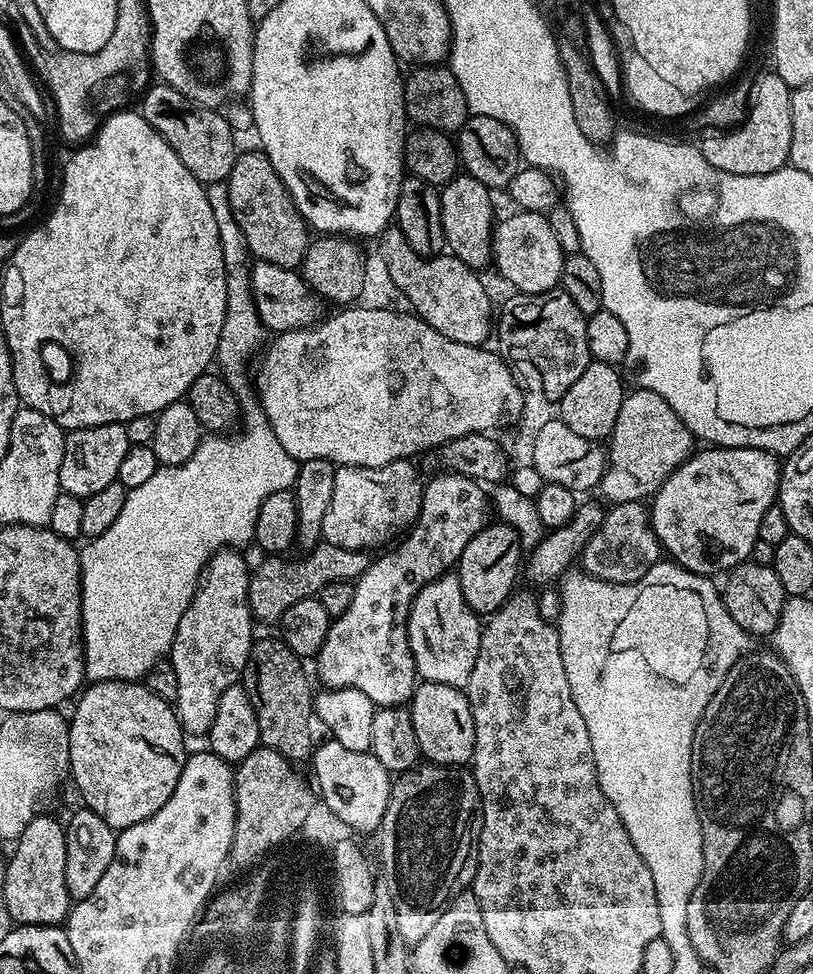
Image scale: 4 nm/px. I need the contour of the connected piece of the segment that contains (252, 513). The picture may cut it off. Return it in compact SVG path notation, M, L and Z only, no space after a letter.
M209 184L207 185L208 197L210 198L210 210L214 210L214 222L218 222L218 238L222 242L222 258L226 266L226 290L228 297L226 298L226 318L222 326L222 338L220 345L216 351L218 364L221 364L223 375L228 381L228 385L232 387L236 394L236 399L240 401L240 410L242 413L242 427L235 434L208 434L200 441L198 450L194 450L194 454L186 462L182 462L178 466L158 466L154 470L154 475L142 482L142 486L134 486L128 489L128 497L122 505L122 514L118 514L118 519L114 521L114 526L110 526L110 530L106 530L106 534L102 534L98 538L87 541L83 547L79 549L80 554L80 613L82 614L82 638L84 639L84 674L89 681L103 682L105 680L131 680L140 682L147 677L148 672L158 663L161 663L171 653L172 643L174 642L174 634L178 630L178 622L182 618L182 614L186 614L186 606L190 606L190 602L196 593L196 586L200 583L200 573L208 567L209 560L212 556L221 550L240 550L243 544L251 545L256 538L256 523L258 522L258 510L262 510L262 502L266 502L266 498L270 498L270 494L278 494L279 492L287 492L295 485L296 475L300 469L300 464L293 456L286 454L286 450L282 446L282 442L278 442L278 438L274 434L274 430L270 426L270 422L266 418L264 409L258 399L257 393L248 385L248 376L244 373L244 367L248 364L248 359L252 355L261 351L262 345L266 340L266 329L261 324L256 307L252 301L252 283L248 277L250 271L250 253L246 246L246 238L242 234L242 230L238 230L238 222L234 222L234 214L230 210L230 202L228 201L228 185Z

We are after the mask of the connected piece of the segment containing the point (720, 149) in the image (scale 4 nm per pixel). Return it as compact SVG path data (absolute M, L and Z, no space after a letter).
M774 70L764 72L752 80L751 101L747 117L731 130L720 130L715 134L705 135L698 147L702 158L714 166L714 170L726 170L726 174L739 176L765 176L788 164L790 154L790 98L792 89L782 82Z

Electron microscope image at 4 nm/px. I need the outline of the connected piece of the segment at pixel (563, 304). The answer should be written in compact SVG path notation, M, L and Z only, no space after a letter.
M557 286L548 292L538 294L529 292L512 294L501 308L499 305L494 336L500 339L498 351L508 361L508 369L512 371L525 393L529 397L541 396L544 400L559 402L570 386L578 381L588 364L593 361L590 346L586 342L587 325L588 317L582 314L582 310L578 310L578 306L574 306L570 294L566 294L563 288Z

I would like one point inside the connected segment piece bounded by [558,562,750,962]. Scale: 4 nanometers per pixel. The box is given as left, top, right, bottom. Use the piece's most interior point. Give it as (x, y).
(643, 659)

